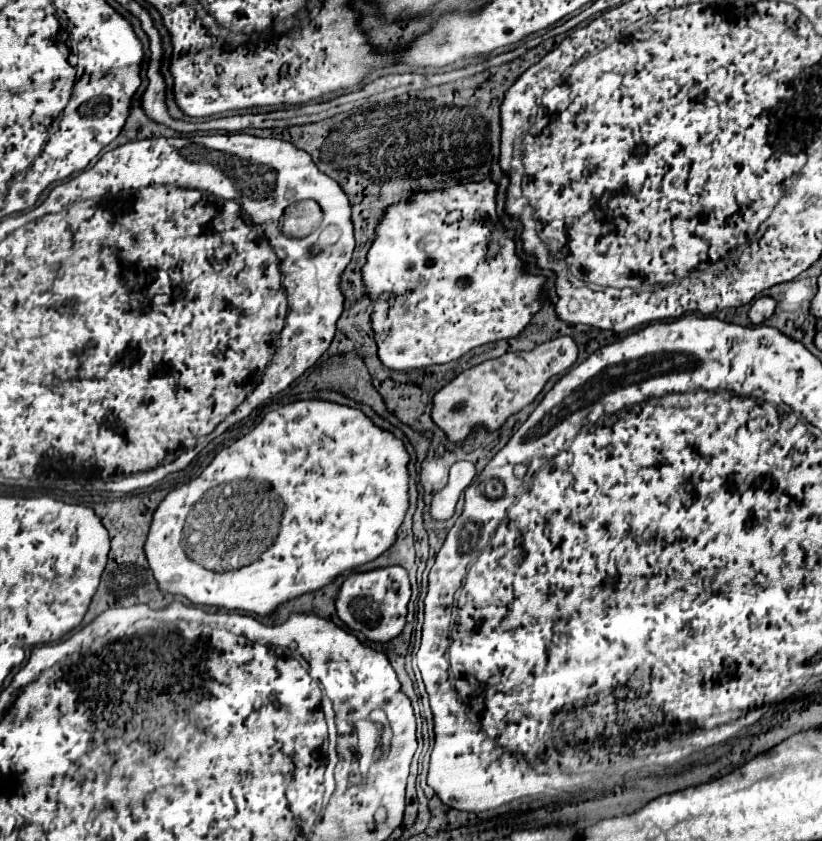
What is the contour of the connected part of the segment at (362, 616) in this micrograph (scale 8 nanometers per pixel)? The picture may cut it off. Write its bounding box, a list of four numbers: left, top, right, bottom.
[337,566,411,644]

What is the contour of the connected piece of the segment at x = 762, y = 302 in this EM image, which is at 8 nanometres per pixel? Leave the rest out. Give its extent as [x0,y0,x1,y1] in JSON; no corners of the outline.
[749,296,777,326]

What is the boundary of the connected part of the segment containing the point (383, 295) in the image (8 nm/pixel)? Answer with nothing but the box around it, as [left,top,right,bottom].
[361,180,545,370]

